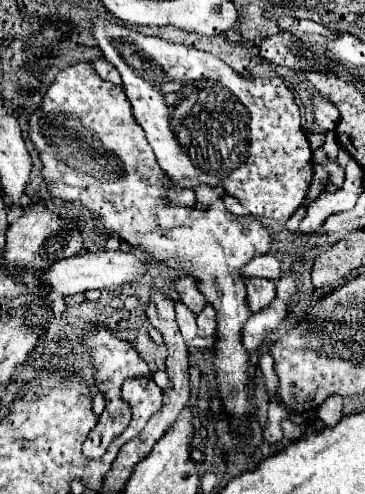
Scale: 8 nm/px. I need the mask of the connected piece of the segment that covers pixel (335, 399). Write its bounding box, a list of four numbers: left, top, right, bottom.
[317,394,343,426]

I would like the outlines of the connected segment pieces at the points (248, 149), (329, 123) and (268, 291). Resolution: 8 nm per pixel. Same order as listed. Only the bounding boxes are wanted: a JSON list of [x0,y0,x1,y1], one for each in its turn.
[[91,16,313,222],[311,92,339,130],[245,278,275,312]]

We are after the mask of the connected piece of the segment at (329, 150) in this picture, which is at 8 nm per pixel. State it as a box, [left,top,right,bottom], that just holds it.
[323,131,339,162]

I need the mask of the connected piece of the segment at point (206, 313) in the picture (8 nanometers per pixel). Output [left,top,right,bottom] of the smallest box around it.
[197,304,217,338]

